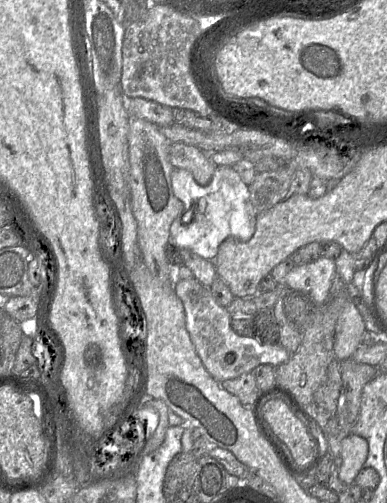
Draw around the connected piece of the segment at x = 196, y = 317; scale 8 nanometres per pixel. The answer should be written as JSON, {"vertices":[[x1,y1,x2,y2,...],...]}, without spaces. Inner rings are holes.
{"vertices":[[195,278,174,283,174,291,183,303,186,329,196,352,206,370,218,382,250,373,261,364,277,367,290,359,290,353,280,344,265,344,255,336,238,335,231,327,231,315,226,308,220,306,210,289]]}

